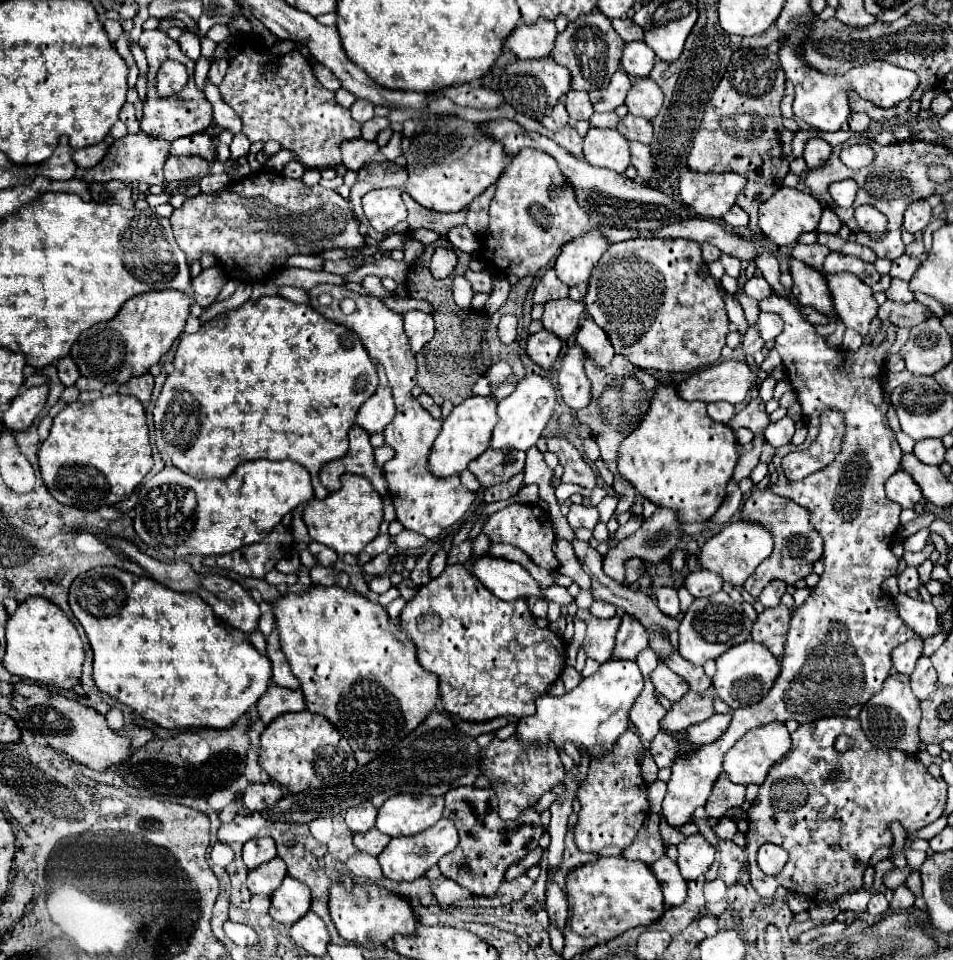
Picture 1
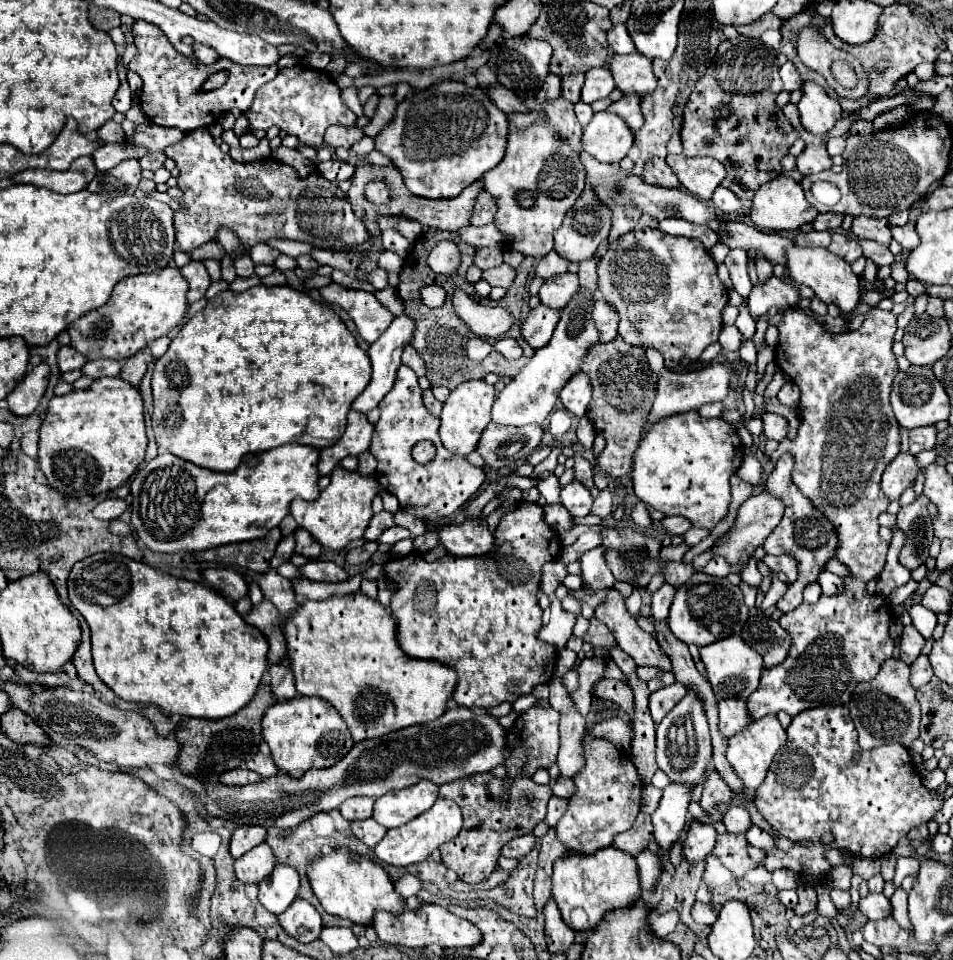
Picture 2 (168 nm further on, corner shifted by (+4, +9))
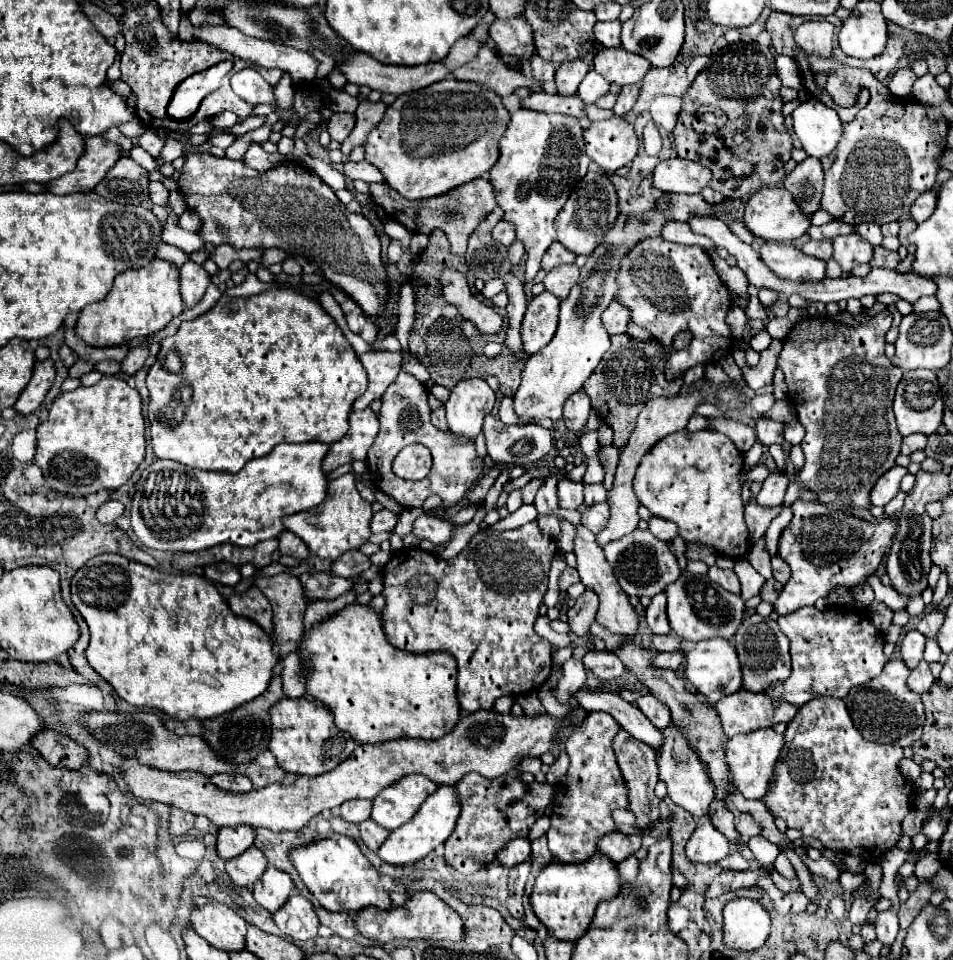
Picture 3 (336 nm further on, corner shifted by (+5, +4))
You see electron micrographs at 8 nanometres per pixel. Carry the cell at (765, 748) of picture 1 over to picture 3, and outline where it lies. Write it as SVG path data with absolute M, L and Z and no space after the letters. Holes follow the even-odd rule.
M758 729L746 735L736 735L726 743L726 763L732 771L732 779L738 791L746 799L762 799L768 789L768 781L772 777L772 767L782 751L784 739L774 729Z

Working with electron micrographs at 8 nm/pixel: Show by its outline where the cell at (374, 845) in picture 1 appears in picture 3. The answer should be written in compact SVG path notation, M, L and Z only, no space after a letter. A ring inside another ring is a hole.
M372 819L360 823L358 829L360 829L360 837L362 837L364 845L366 845L370 851L378 851L378 847L386 841L386 837L388 837L388 833L390 833L388 829L376 825Z

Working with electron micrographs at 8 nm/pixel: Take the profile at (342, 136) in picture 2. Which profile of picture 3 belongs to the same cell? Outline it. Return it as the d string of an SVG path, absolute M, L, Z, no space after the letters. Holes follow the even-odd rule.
M336 113L328 121L328 133L330 133L330 137L334 141L342 143L350 135L350 131L354 129L354 123L356 123L354 115L350 115L350 113Z

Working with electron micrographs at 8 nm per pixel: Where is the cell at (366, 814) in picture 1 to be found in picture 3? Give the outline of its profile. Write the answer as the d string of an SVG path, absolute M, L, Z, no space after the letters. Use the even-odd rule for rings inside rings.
M364 799L348 801L340 805L340 817L350 823L362 823L370 819L370 809L372 809L372 801L364 801Z

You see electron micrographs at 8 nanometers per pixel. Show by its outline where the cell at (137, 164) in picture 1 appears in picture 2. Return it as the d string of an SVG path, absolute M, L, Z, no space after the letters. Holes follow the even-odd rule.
M145 122L145 124L137 126L131 144L145 146L151 152L163 152L167 146L183 140L185 134L187 132L179 130L179 128L163 128L163 126L157 126L153 122Z

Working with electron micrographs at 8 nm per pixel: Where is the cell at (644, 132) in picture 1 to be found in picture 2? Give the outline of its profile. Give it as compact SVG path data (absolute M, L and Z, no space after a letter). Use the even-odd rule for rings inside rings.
M623 94L623 98L613 102L607 110L621 116L631 130L639 130L643 126L639 102L641 102L641 96L637 96L637 94Z

